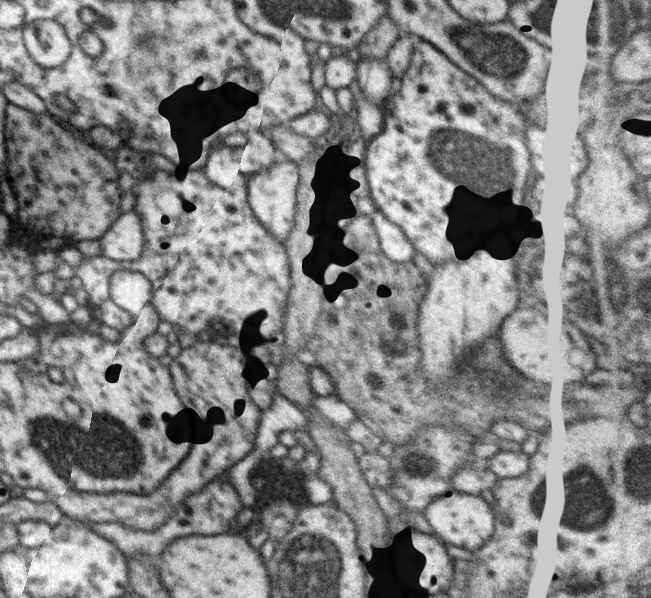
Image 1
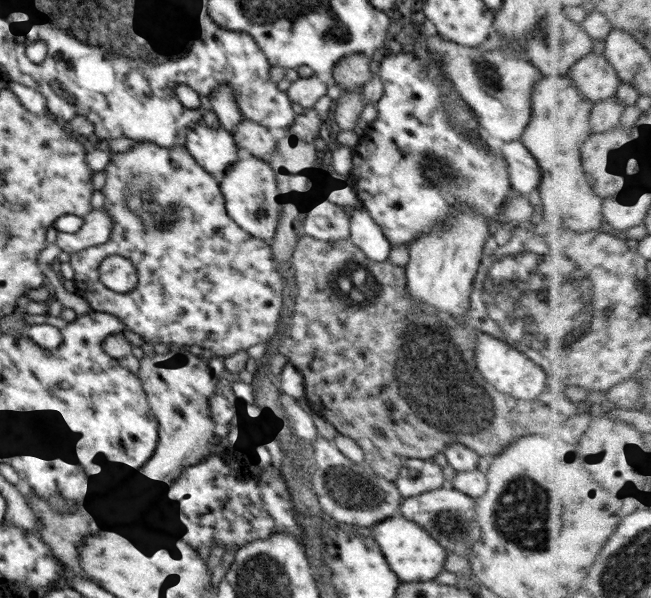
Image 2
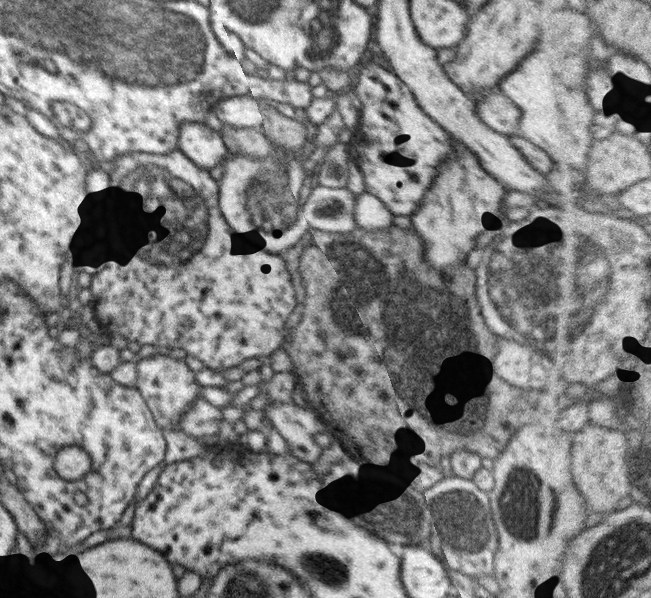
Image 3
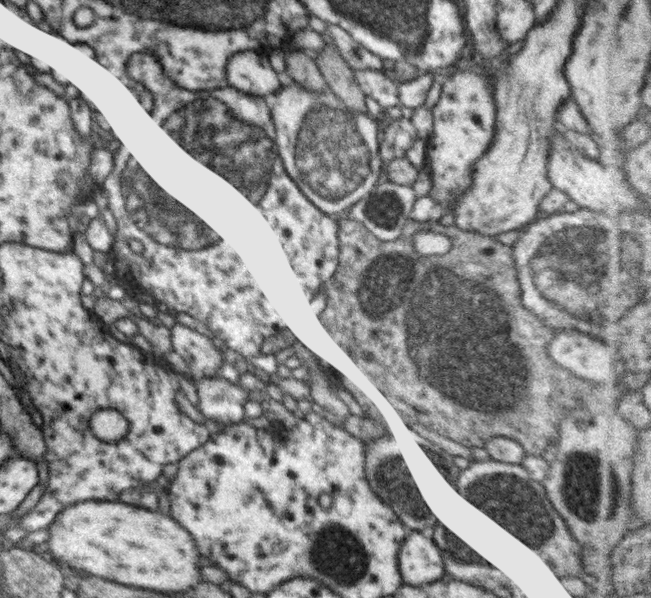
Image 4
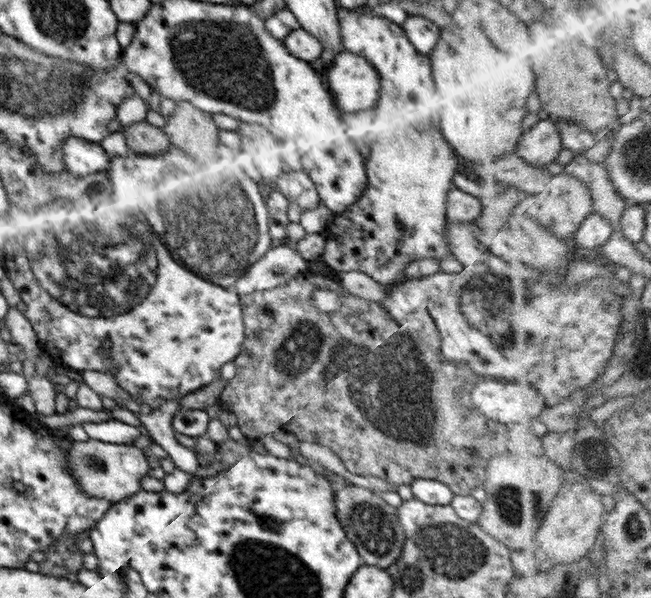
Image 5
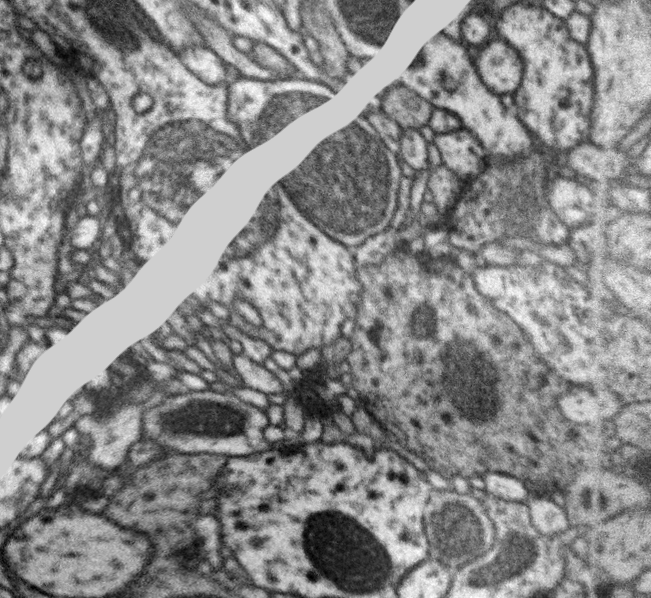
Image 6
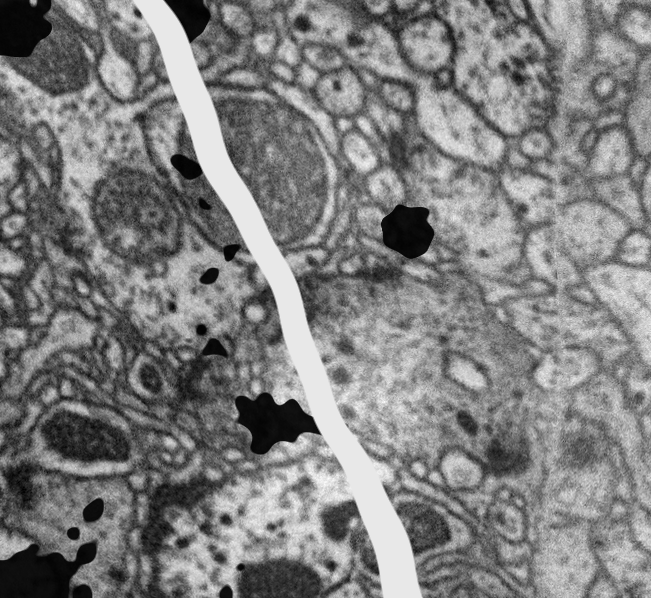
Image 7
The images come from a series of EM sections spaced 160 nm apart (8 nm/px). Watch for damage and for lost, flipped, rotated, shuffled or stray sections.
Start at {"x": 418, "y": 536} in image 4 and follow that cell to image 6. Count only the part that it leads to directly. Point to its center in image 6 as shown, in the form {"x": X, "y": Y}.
{"x": 429, "y": 584}

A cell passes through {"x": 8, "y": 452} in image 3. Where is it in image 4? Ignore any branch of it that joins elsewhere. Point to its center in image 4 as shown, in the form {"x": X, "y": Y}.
{"x": 74, "y": 368}

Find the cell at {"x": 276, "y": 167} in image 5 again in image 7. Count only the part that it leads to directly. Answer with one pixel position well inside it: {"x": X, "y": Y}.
{"x": 363, "y": 158}

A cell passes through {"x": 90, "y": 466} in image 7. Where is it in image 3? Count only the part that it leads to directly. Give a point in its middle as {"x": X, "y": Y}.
{"x": 199, "y": 420}

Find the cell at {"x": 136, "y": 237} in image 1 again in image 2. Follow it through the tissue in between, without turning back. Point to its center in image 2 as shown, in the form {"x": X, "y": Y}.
{"x": 97, "y": 226}

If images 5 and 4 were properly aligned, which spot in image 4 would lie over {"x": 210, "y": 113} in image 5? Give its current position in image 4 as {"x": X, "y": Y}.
{"x": 362, "y": 42}

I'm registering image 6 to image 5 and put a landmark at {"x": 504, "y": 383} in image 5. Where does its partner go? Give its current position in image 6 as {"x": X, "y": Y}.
{"x": 581, "y": 389}

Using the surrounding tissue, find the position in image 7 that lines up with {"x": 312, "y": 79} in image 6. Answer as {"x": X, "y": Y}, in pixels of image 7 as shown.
{"x": 262, "y": 86}

